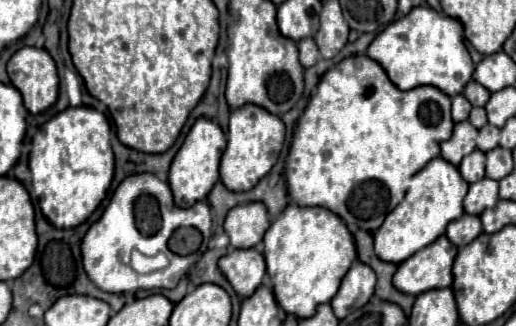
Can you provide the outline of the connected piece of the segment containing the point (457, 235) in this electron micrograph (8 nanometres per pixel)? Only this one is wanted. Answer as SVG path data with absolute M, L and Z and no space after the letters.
M463 215L461 219L455 219L447 225L447 237L451 239L451 243L455 243L459 249L465 247L467 243L471 243L479 233L483 231L481 227L481 219L477 215Z

